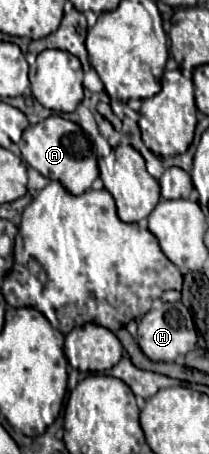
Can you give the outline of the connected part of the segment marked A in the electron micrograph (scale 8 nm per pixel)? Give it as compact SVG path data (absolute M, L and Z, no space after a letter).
M48 116L44 122L30 126L22 134L20 142L22 158L38 170L42 176L50 180L58 180L68 192L82 194L86 192L92 182L98 178L98 164L96 154L92 152L92 142L86 136L86 132L72 120L66 120L62 116Z

